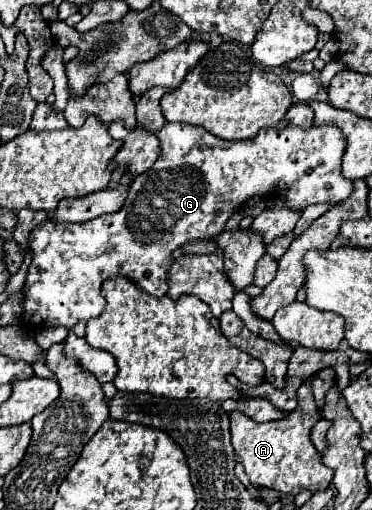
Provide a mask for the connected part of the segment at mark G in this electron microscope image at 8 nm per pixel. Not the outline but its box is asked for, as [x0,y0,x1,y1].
[21,122,353,330]

